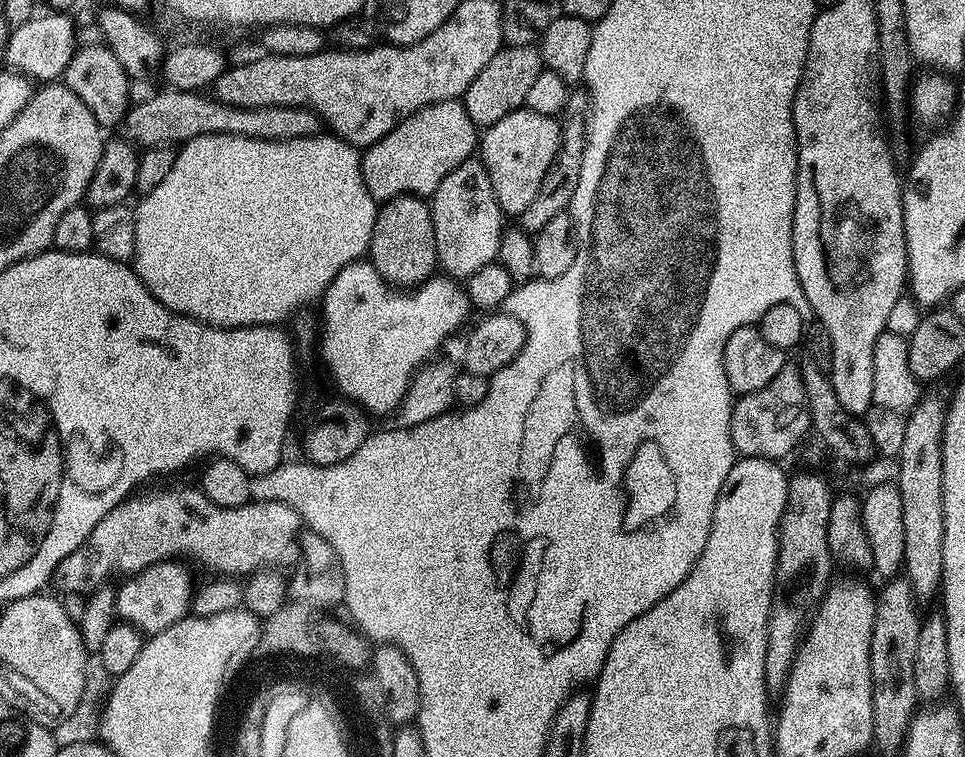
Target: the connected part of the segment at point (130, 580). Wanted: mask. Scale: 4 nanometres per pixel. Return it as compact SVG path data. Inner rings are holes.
M179 559L163 560L146 570L136 573L134 576L127 577L123 581L124 585L115 589L117 617L123 623L133 624L136 629L144 633L145 637L156 636L162 630L166 630L183 620L185 616L189 615L194 591L194 583L192 584L192 576L188 573L188 568L189 565Z

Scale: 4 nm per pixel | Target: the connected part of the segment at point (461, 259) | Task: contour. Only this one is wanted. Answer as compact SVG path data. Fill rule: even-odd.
M473 158L450 170L450 174L442 178L442 186L432 192L430 207L436 259L449 277L467 278L497 259L506 216L500 211L498 198L494 198L494 186L490 186L490 174L483 160Z

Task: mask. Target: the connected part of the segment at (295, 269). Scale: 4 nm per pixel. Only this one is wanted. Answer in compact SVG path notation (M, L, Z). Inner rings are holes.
M214 134L187 141L177 151L174 166L170 166L170 174L162 178L162 183L155 190L150 190L150 194L142 197L140 205L135 205L136 277L147 286L150 294L154 294L154 298L158 298L158 302L162 302L162 306L166 306L171 312L178 312L181 316L193 316L195 320L201 320L203 324L215 328L253 328L259 324L276 326L284 322L280 320L286 319L288 315L291 317L299 313L303 304L308 304L311 300L319 301L338 273L367 253L378 207L377 200L370 194L364 181L360 165L361 153L345 140L324 139L270 142L245 136Z

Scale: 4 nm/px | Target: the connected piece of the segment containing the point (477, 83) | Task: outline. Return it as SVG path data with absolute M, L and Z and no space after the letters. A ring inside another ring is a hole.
M500 47L498 54L494 54L494 58L486 62L486 67L478 73L478 78L474 78L474 82L470 82L470 86L464 91L462 102L466 106L466 114L470 114L470 118L480 130L494 126L494 122L502 122L506 114L524 108L526 93L532 89L538 74L544 69L539 47Z

